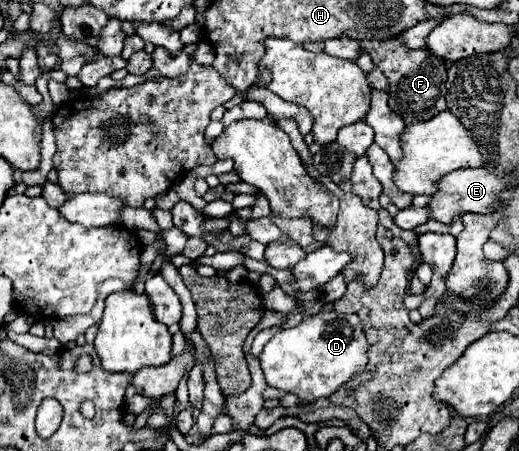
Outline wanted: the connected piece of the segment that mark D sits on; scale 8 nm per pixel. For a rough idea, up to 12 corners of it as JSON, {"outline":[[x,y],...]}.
{"outline":[[359,316],[279,330],[259,360],[269,386],[315,402],[367,370]]}

